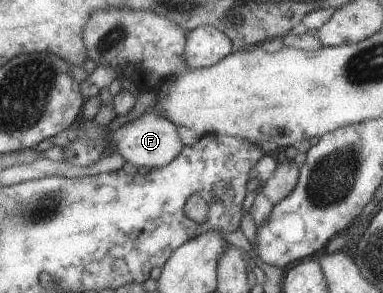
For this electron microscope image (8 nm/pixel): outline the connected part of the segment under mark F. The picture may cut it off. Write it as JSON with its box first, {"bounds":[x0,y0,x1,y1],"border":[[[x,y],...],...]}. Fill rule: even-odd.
{"bounds":[113,111,184,171],"border":[[[149,111],[137,120],[124,124],[113,133],[113,138],[115,138],[115,152],[121,154],[126,162],[130,162],[142,171],[159,169],[170,164],[184,148],[178,133],[178,126]]]}

